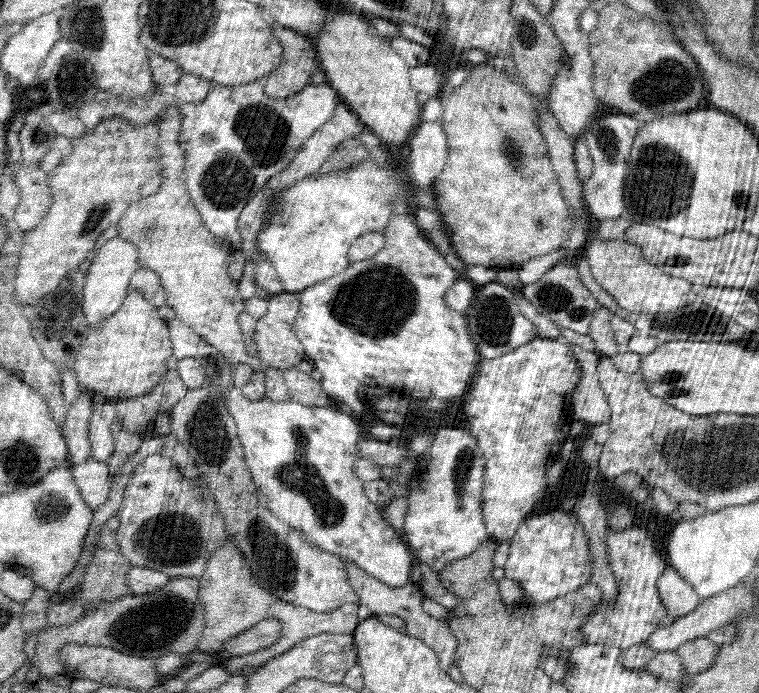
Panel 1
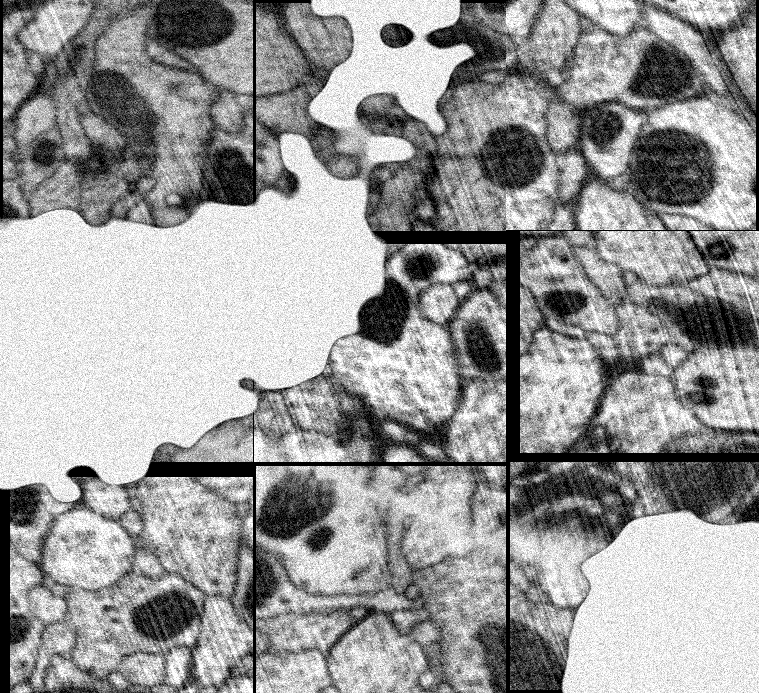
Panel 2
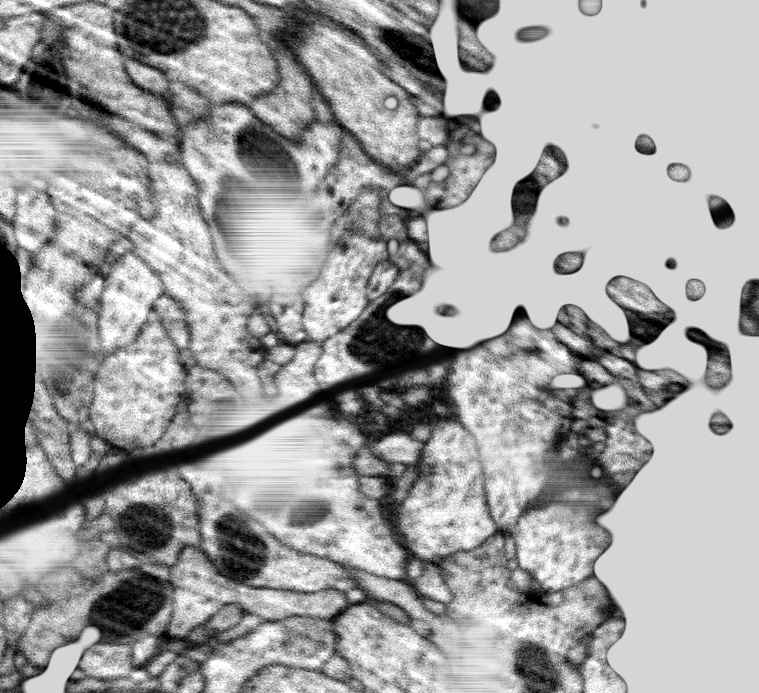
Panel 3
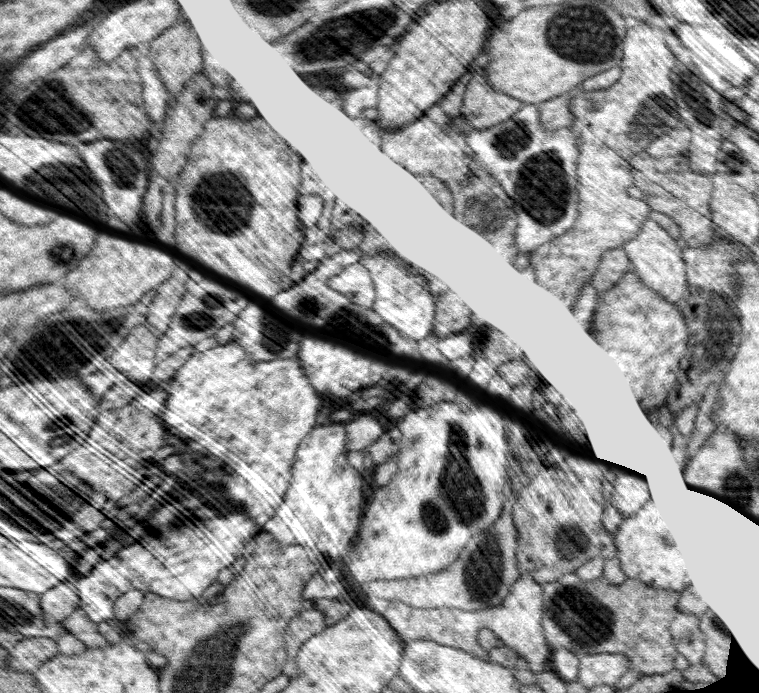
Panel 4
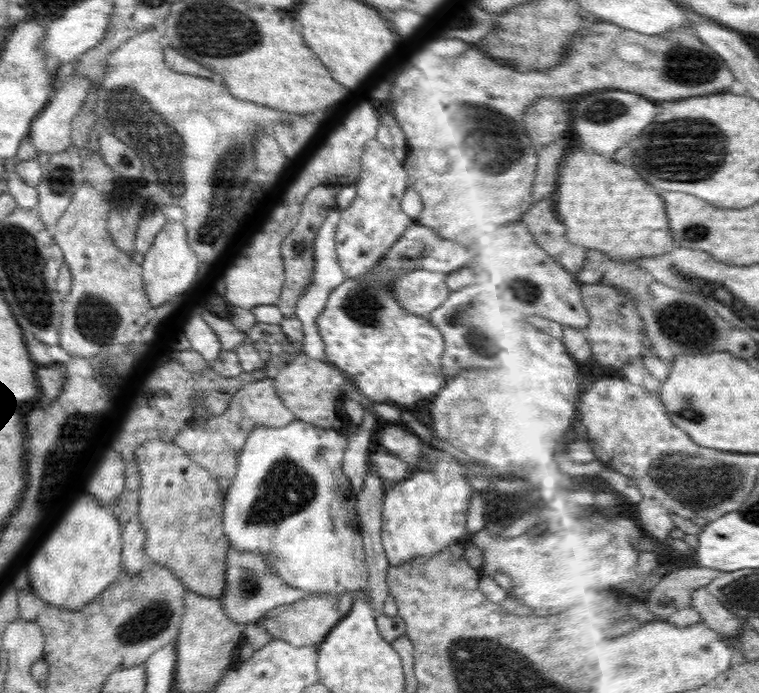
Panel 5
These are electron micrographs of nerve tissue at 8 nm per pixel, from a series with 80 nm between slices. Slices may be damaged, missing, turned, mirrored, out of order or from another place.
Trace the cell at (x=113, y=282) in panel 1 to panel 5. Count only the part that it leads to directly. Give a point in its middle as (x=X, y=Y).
(x=172, y=266)

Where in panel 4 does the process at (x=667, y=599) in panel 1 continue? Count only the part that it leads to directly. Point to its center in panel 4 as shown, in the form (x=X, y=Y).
(x=60, y=602)

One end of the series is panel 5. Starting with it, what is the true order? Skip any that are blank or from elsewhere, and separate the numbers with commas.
5, 2, 4, 3, 1

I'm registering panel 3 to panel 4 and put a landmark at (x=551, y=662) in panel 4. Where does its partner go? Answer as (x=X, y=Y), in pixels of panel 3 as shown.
(x=162, y=644)

